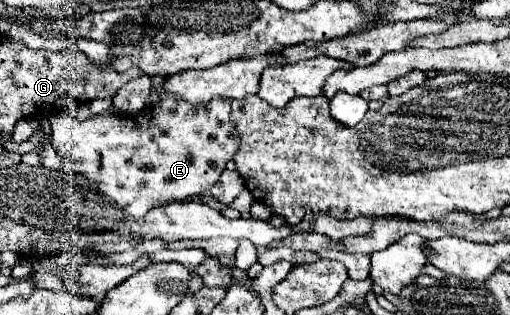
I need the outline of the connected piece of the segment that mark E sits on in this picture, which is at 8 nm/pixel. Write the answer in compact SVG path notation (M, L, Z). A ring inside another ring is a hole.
M162 76L153 78L161 100L137 114L103 112L83 122L69 114L51 116L51 146L67 170L85 176L133 216L143 216L145 210L165 202L203 194L239 150L239 134L231 124L231 100L213 98L207 106L191 106L167 94L163 82Z

